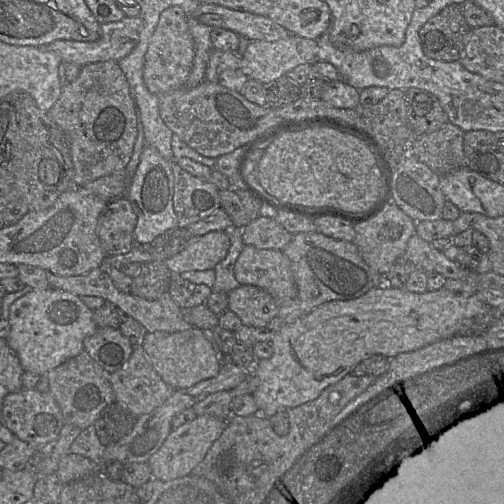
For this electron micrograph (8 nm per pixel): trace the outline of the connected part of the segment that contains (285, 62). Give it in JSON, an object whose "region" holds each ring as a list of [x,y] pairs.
{"region":[[[297,35],[274,42],[251,41],[242,56],[242,66],[249,79],[268,84],[298,65],[319,61],[317,54],[316,40]]]}

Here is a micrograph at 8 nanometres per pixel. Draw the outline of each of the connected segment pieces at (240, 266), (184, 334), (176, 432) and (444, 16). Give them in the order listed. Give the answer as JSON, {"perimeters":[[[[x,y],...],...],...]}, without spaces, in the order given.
{"perimeters":[[[[243,244],[234,265],[234,277],[240,285],[265,290],[277,302],[293,300],[298,294],[291,261],[280,250],[258,249]]],[[[198,328],[175,333],[147,332],[142,347],[161,379],[175,390],[190,388],[204,380],[216,377],[223,365],[223,360],[209,333]]],[[[201,415],[191,422],[172,429],[162,446],[147,461],[152,478],[169,481],[189,475],[192,469],[204,459],[214,441],[219,438],[227,421],[209,415]]],[[[451,4],[431,17],[419,30],[424,54],[444,62],[459,61],[464,50],[464,38],[471,28],[459,4]]]]}

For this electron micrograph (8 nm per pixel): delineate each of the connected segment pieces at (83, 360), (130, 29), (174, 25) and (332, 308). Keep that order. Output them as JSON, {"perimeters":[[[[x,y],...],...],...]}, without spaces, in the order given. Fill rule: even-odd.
{"perimeters":[[[[85,350],[50,370],[47,377],[49,392],[58,404],[65,424],[77,426],[81,430],[93,425],[101,411],[115,402],[110,373],[97,364]]],[[[124,17],[118,22],[101,24],[102,34],[96,41],[57,40],[48,44],[45,48],[58,54],[62,59],[62,63],[74,63],[84,66],[104,61],[119,62],[137,45],[142,28],[143,20],[141,17]]],[[[172,6],[165,9],[150,38],[145,54],[143,81],[149,92],[160,96],[184,87],[194,60],[194,42],[189,31],[188,17],[182,8]]],[[[382,283],[357,298],[323,303],[295,322],[284,325],[269,343],[273,355],[269,359],[258,360],[253,368],[255,390],[252,396],[259,414],[270,418],[279,410],[288,410],[315,400],[325,388],[343,379],[357,364],[372,355],[391,359],[443,339],[482,333],[490,327],[497,314],[476,292],[459,294],[442,288],[415,293]]]]}

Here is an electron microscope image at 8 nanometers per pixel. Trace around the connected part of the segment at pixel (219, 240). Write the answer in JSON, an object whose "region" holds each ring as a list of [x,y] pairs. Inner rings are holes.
{"region":[[[212,231],[188,239],[186,248],[179,254],[167,258],[165,265],[171,273],[214,269],[229,250],[230,238],[226,231]]]}

